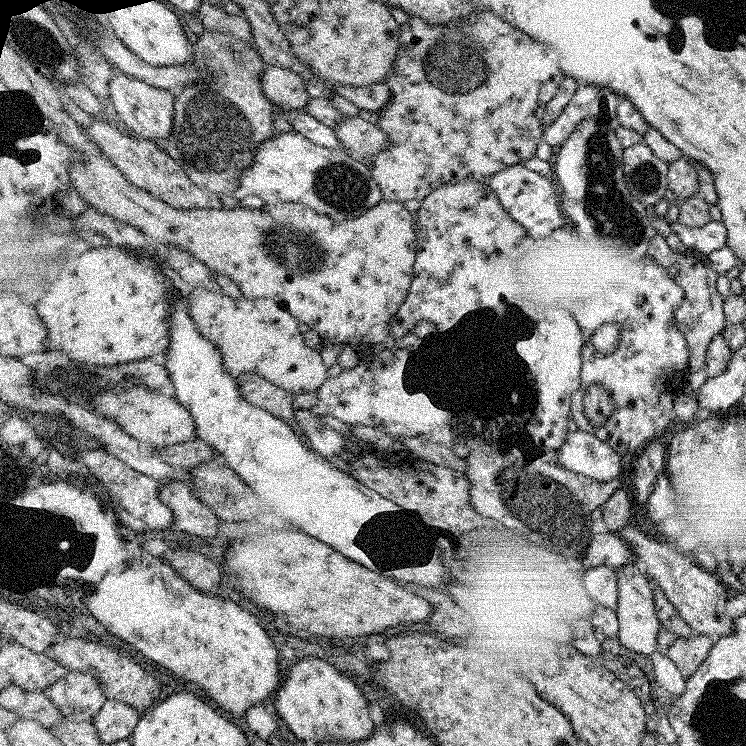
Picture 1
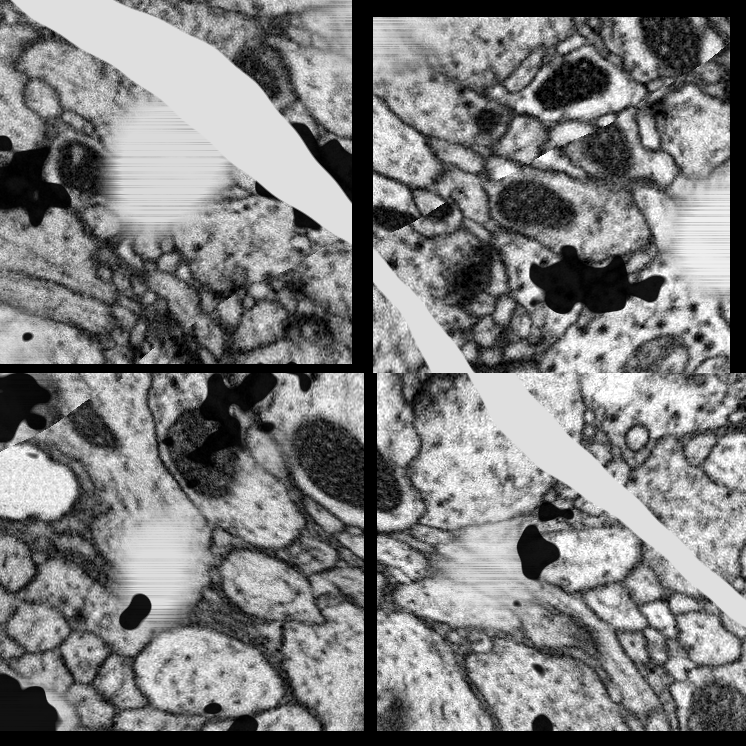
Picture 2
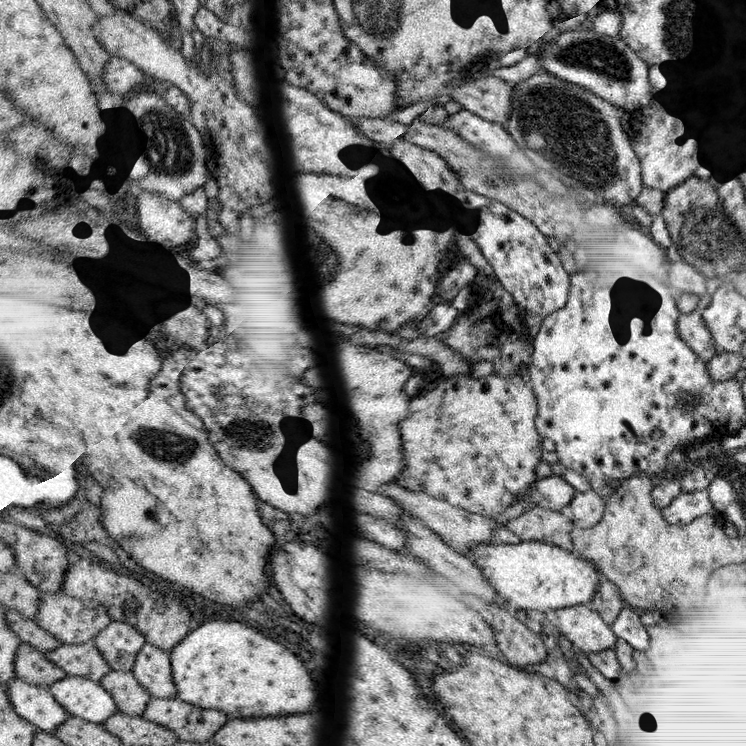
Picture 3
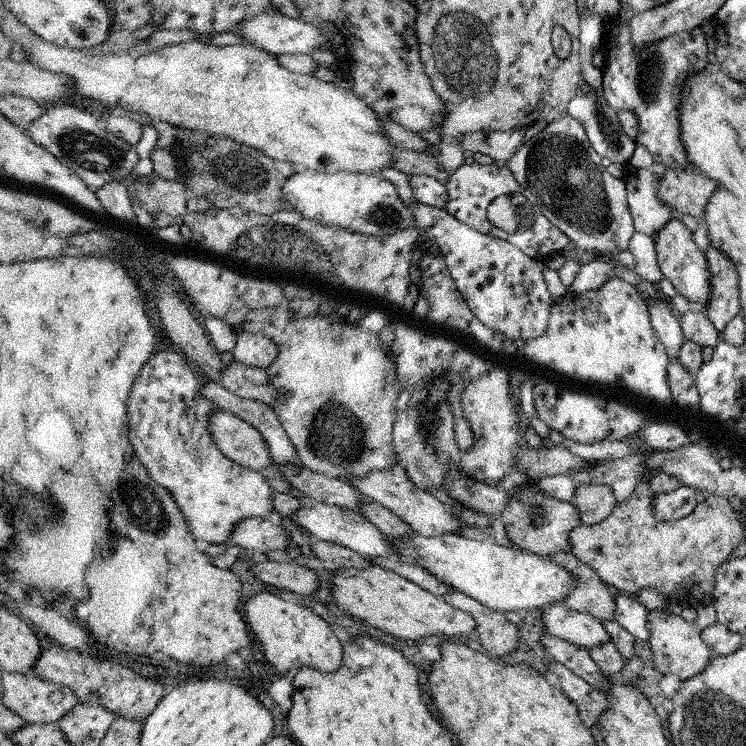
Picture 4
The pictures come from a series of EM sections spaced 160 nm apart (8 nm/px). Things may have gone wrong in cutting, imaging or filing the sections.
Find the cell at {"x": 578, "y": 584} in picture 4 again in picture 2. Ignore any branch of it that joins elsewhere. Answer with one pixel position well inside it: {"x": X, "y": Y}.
{"x": 644, "y": 587}

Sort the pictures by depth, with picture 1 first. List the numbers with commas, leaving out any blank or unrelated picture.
1, 4, 3, 2

